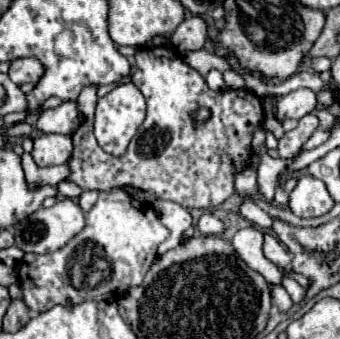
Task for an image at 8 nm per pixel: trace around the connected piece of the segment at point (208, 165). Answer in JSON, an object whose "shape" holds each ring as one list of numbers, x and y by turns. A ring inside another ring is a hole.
{"shape":[[158,46,158,48,142,48,138,54,136,54,136,72,132,74,132,84,146,96,146,104,148,104,148,112,146,112,146,120,142,122,138,134,134,136,134,140,130,142,128,146,128,152,126,156,122,158,112,158,108,156,96,142,94,138,94,128,92,128,92,112,90,112,90,92,98,92,98,90,88,90,88,86,80,92,78,96,78,106,80,106,80,112,86,116,86,120,82,122,82,126,72,134,72,140,74,140,74,152,68,160,70,168,72,168,72,174,68,180,76,182,78,186,82,186,84,190,98,190,98,192,110,192,114,188,124,188,124,186,132,186,132,188,140,188,140,190,146,190,146,192,152,192,156,194,160,200,172,200,184,208,200,208,200,210,216,210,218,206,222,206,232,194,234,194,234,178,236,174,240,174,244,168,248,168,250,164,250,156,252,156,252,136,254,136,254,130,260,128,260,124,264,122,264,108,262,108,262,100,250,92,250,90,220,90,220,92,214,92,208,88,204,76,200,72,196,72,192,66,188,66,182,56,172,48,172,46]]}

